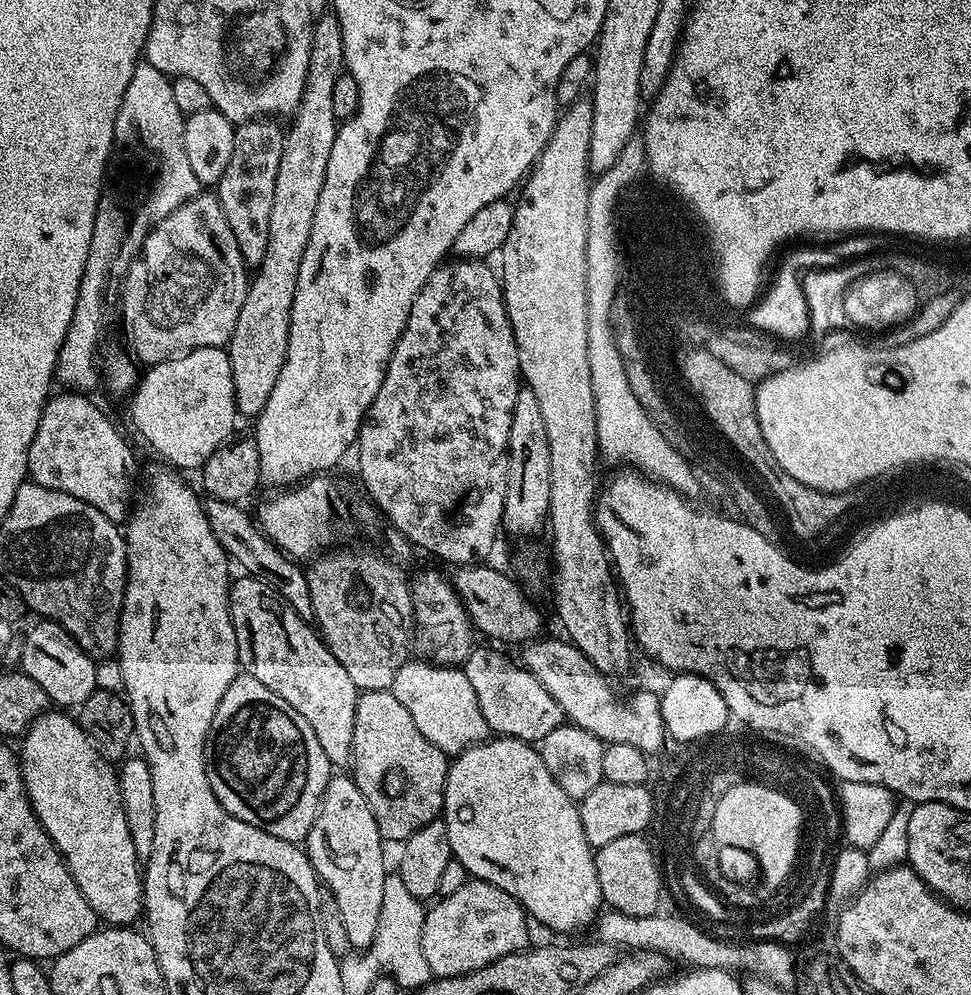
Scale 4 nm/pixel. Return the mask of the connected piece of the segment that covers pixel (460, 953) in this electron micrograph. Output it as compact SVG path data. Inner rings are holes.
M469 878L455 894L440 896L431 907L425 911L421 942L433 977L465 976L506 954L529 947L528 913L506 890L498 890L490 882Z

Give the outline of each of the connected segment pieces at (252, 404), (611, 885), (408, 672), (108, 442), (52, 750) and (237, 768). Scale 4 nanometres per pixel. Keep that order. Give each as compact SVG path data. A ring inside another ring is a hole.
M325 10L315 17L312 25L312 50L310 52L310 66L306 74L306 86L290 123L284 133L284 149L282 150L282 162L278 162L278 179L274 181L274 207L270 209L270 242L266 246L266 258L262 258L262 266L258 274L251 277L246 302L242 302L242 310L238 313L238 322L234 322L234 334L228 339L226 351L230 358L230 368L234 374L234 398L236 399L236 411L241 417L249 416L255 418L260 415L262 406L270 399L274 391L274 382L278 382L278 374L282 374L282 362L286 362L286 350L288 349L288 335L290 334L290 306L294 306L294 290L298 286L298 266L302 266L302 254L306 254L306 242L310 242L310 230L314 226L314 210L318 210L318 194L322 194L322 182L326 178L326 162L330 162L330 149L334 146L334 138L338 121L334 114L334 82L338 82L340 76L345 75L346 65L344 63L344 47L342 46L342 26L338 22L336 13Z
M626 834L606 842L606 846L595 849L598 886L604 895L603 903L611 911L630 914L634 918L654 916L660 908L660 868L656 865L653 845L644 841L640 834Z
M410 658L400 667L390 690L410 713L410 718L414 718L414 726L422 730L422 738L434 742L434 746L449 758L489 739L490 729L478 707L478 694L474 694L474 686L470 686L470 678L466 678L463 667L447 667L424 658L417 659Z
M67 390L59 394L61 396L53 395L44 405L44 413L34 434L34 442L30 442L28 474L31 483L70 494L94 506L94 510L106 514L106 518L123 521L129 515L130 505L133 503L132 480L128 477L132 472L132 452L128 449L123 434L112 425L111 418L92 401L92 398Z
M49 710L45 712L43 716L38 717L36 721L30 725L28 731L24 733L22 737L22 743L24 743L24 745L19 745L18 755L20 758L22 778L26 786L26 794L30 798L34 814L42 822L46 834L52 839L57 850L59 850L60 856L64 860L64 865L70 870L70 874L74 878L78 890L82 890L82 898L86 898L86 902L96 911L97 917L108 926L132 926L137 923L135 921L136 919L141 919L144 911L144 881L142 879L141 865L136 858L134 838L130 838L130 826L126 826L126 810L122 806L120 778L117 769L113 767L106 757L100 755L98 749L93 746L92 740L84 733L80 723L73 719L73 717L71 720L68 716L71 715L65 714L60 710Z
M247 674L230 682L230 690L222 694L222 702L218 702L218 710L214 710L214 722L210 722L210 734L204 743L204 761L210 786L228 813L295 845L307 841L328 779L334 774L334 765L326 758L314 730L310 730L310 722L306 722L290 702L278 698L274 690L266 690L258 678Z

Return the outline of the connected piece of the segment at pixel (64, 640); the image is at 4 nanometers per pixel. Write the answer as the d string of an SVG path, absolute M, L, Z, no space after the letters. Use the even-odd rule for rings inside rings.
M41 619L26 639L19 667L27 676L34 678L34 682L38 682L42 690L46 690L53 705L72 710L86 702L92 692L97 691L96 664L97 661L86 650L82 650L82 646L78 646L78 642L62 625Z

